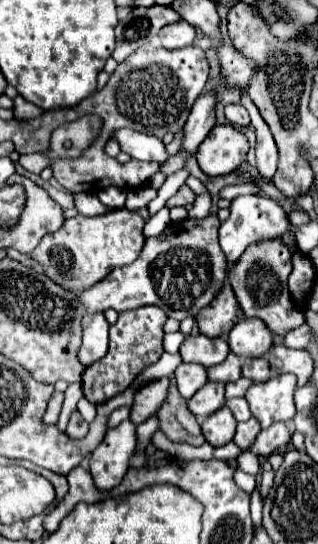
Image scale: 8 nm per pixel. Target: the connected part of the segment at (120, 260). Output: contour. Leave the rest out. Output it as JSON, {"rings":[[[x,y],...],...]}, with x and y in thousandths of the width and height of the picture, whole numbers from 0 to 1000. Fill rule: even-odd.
{"rings":[[[349,384],[311,399],[242,395],[211,403],[186,425],[148,428],[97,461],[97,476],[123,483],[135,502],[217,535],[267,535],[330,513],[343,498],[418,483],[456,447],[456,403],[406,384]]]}

